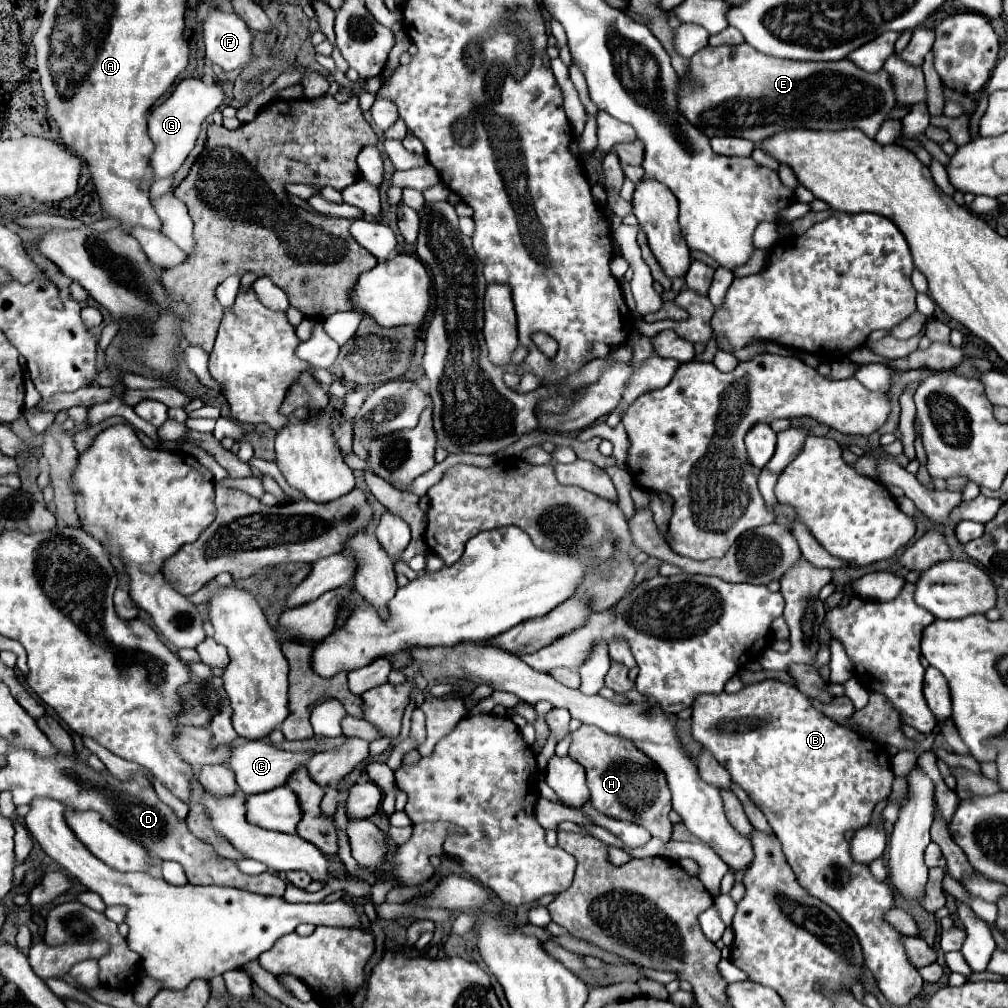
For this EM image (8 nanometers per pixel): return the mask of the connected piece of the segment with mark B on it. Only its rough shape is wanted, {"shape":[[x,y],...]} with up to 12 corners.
{"shape":[[775,679],[699,695],[693,737],[763,811],[885,999],[923,991],[893,889],[845,831],[887,751]]}

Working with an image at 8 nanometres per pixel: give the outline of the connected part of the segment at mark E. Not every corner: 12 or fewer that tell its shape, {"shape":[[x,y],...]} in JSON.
{"shape":[[751,45],[691,57],[679,109],[707,137],[861,129],[889,75]]}

